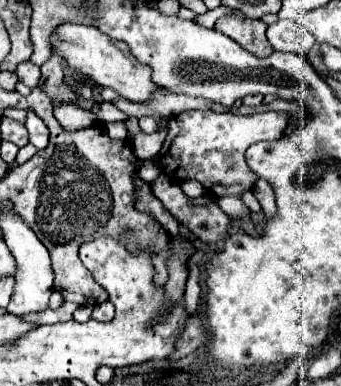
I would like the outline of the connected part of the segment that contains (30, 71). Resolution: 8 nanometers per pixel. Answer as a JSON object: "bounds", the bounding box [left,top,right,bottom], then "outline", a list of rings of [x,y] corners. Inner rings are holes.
{"bounds":[16,61,40,89],"outline":[[[32,61],[20,63],[20,67],[16,69],[16,73],[18,73],[18,79],[24,81],[30,89],[36,87],[38,81],[40,81],[40,67],[36,67]]]}

